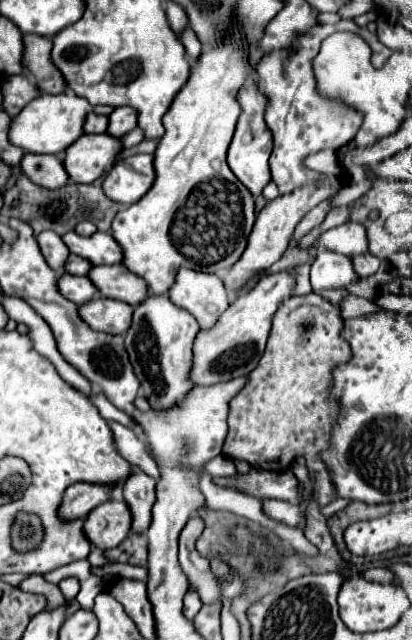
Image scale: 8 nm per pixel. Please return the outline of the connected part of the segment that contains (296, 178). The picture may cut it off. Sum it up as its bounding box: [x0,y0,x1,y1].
[256,19,392,195]

